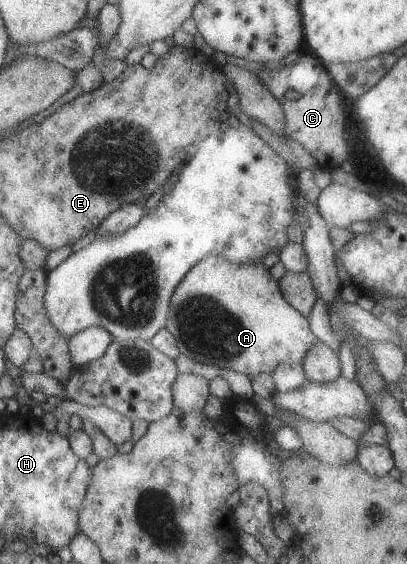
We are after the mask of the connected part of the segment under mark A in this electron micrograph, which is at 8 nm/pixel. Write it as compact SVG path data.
M213 254L202 259L178 287L167 329L186 358L254 378L257 374L272 374L280 363L301 364L306 353L319 341L310 332L307 320L282 298L277 281L260 260L240 266L227 261L223 254Z

